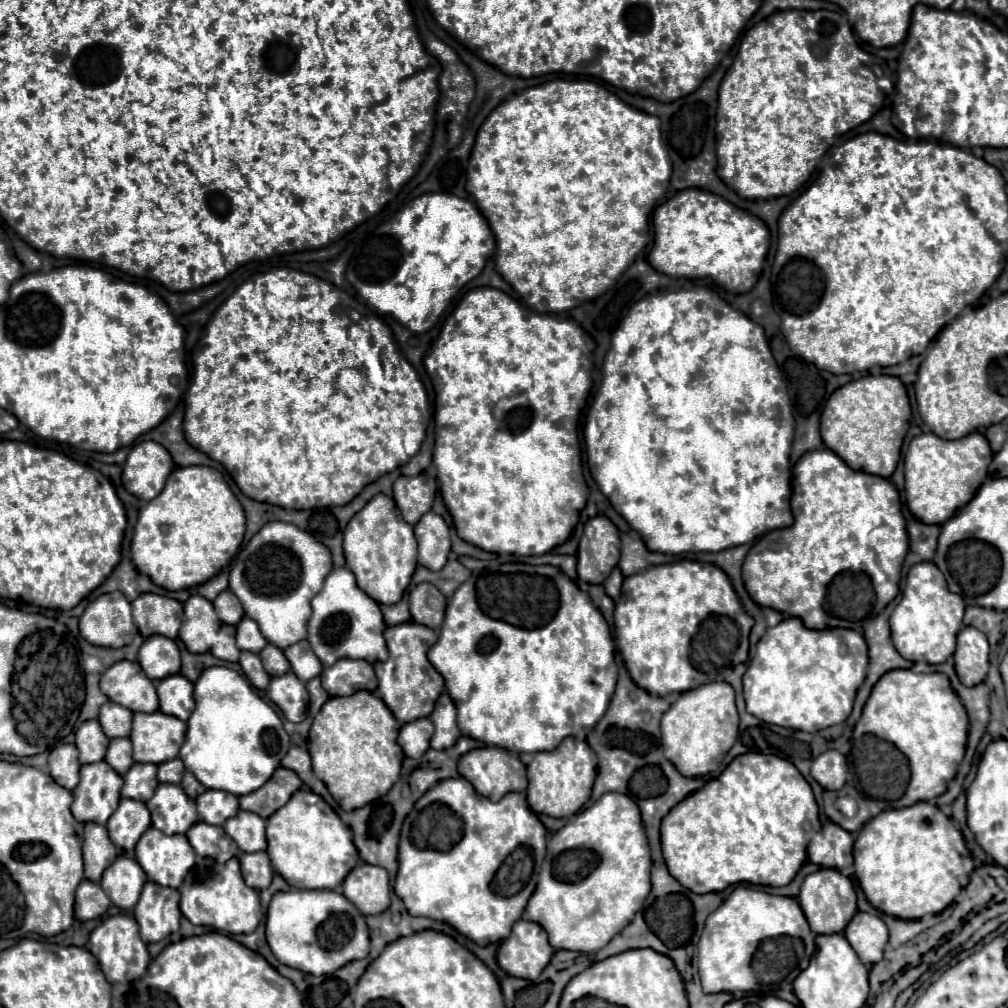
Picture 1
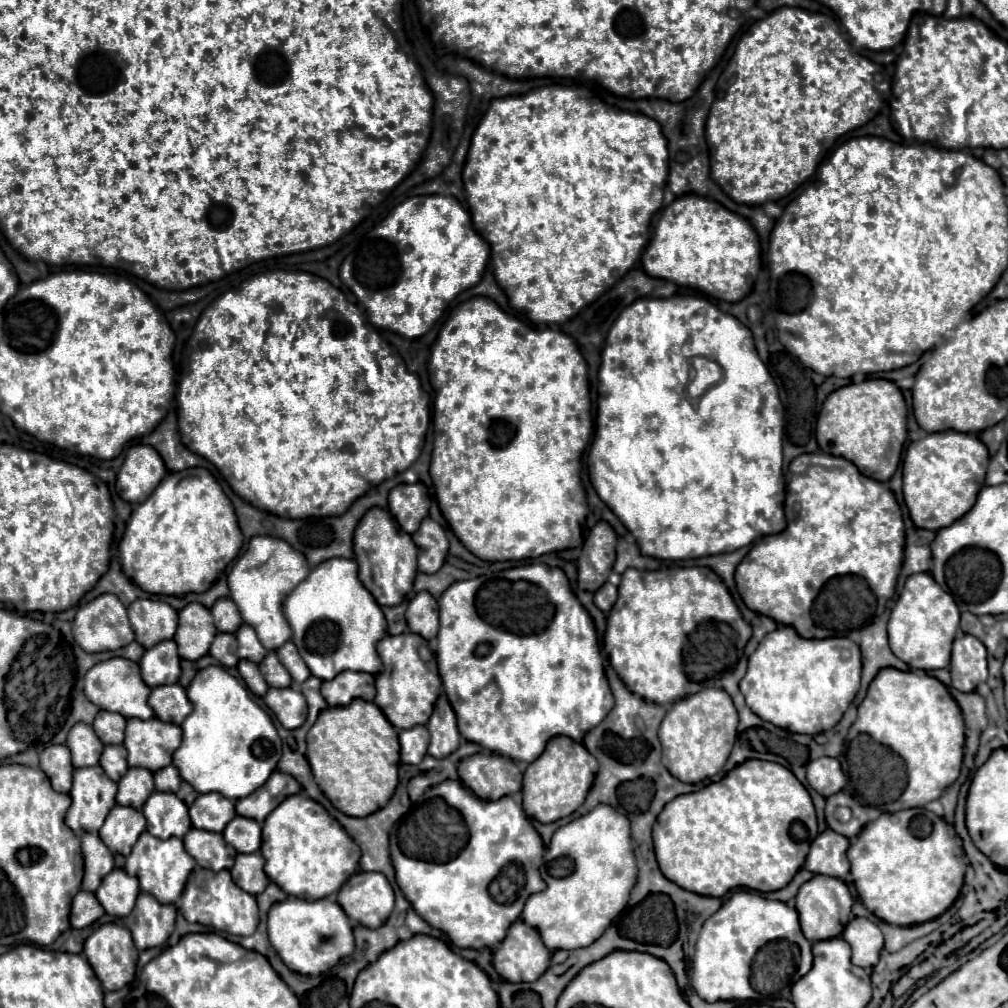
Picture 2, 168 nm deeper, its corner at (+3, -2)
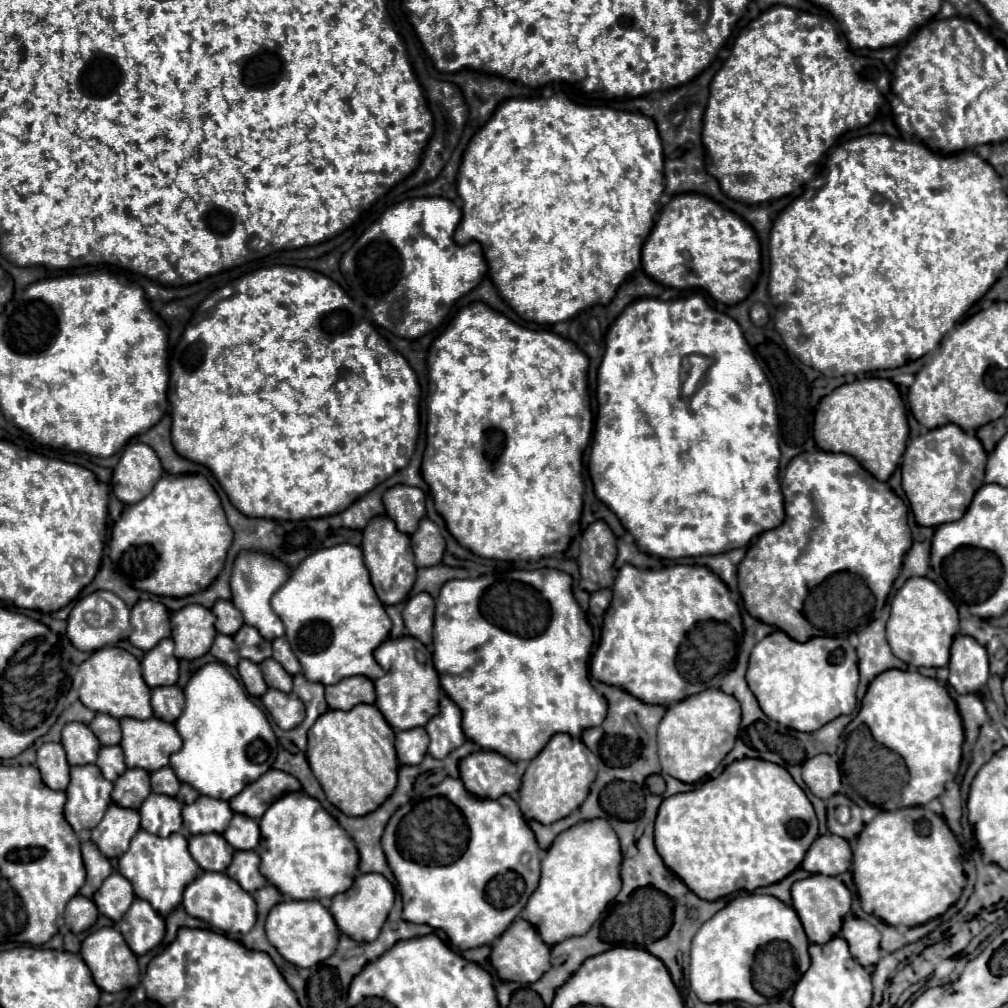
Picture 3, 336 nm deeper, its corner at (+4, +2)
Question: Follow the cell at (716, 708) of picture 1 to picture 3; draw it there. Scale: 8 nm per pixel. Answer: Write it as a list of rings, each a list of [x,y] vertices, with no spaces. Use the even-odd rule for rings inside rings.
[[[706,689],[686,701],[678,701],[666,709],[658,725],[658,753],[662,773],[684,783],[696,783],[708,777],[734,747],[740,729],[740,705],[732,695],[718,689]]]

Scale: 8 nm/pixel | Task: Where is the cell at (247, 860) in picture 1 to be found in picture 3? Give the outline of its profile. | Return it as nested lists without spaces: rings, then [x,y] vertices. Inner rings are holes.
[[[236,851],[226,873],[230,879],[238,881],[242,889],[246,889],[248,893],[254,893],[256,889],[266,885],[266,879],[262,877],[258,867],[260,867],[260,857],[256,851]]]

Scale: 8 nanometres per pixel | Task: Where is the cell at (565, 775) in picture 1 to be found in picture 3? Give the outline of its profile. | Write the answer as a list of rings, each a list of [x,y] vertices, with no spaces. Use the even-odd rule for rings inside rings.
[[[558,733],[548,745],[534,757],[522,777],[520,787],[520,811],[526,819],[536,819],[542,825],[550,825],[568,817],[574,809],[578,809],[588,797],[590,785],[596,779],[600,759],[591,752],[580,739],[572,739],[570,735]]]

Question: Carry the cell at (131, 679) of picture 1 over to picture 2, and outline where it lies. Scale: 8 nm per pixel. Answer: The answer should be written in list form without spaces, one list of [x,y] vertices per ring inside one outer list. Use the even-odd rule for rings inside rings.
[[[113,657],[113,659],[101,661],[95,667],[91,667],[85,675],[85,695],[87,695],[87,699],[91,703],[99,705],[101,709],[121,713],[127,719],[129,717],[139,717],[139,719],[151,719],[153,717],[153,709],[147,703],[149,693],[151,693],[151,689],[141,679],[139,665],[135,661],[129,661],[129,659],[123,659],[123,657]]]

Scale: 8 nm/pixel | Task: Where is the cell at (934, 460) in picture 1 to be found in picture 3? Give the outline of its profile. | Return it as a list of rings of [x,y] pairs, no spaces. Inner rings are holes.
[[[954,423],[912,439],[904,451],[900,469],[902,489],[910,501],[916,521],[924,527],[958,521],[966,513],[976,489],[984,483],[984,465],[986,451],[980,441],[964,433]]]

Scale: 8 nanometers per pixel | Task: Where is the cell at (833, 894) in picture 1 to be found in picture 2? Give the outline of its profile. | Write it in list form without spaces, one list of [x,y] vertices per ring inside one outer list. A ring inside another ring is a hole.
[[[815,875],[813,879],[809,879],[807,883],[803,883],[799,887],[799,893],[795,897],[795,907],[799,913],[803,935],[809,941],[823,941],[823,939],[839,937],[843,933],[847,921],[851,921],[851,917],[853,917],[851,905],[853,905],[851,893],[841,879],[827,877],[827,875]]]

